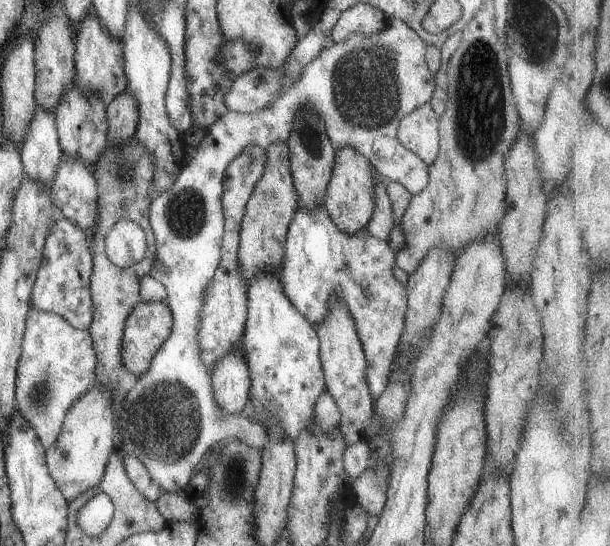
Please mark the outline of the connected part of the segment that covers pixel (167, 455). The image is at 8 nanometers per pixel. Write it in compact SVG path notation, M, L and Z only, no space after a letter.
M397 19L390 20L388 27L374 37L350 35L344 41L328 43L302 71L298 81L286 86L284 92L264 109L256 113L236 113L229 110L220 115L203 134L196 151L187 161L174 185L164 193L151 198L149 207L150 227L155 238L155 260L147 277L162 283L168 295L168 308L172 315L170 335L158 347L148 369L137 376L129 386L120 410L115 418L115 432L120 437L119 449L123 454L136 457L144 465L147 473L158 489L164 493L179 492L192 477L192 469L212 444L224 443L231 438L244 441L258 451L266 443L266 431L251 417L243 413L226 413L212 395L211 370L200 359L198 347L198 327L200 311L204 305L204 289L214 276L220 260L220 247L223 235L224 219L221 207L221 182L226 165L237 157L246 145L258 145L266 150L270 143L286 141L292 125L294 111L300 105L312 107L324 124L324 131L335 149L348 146L362 154L372 165L375 173L387 181L398 182L411 195L420 193L428 183L427 165L411 151L400 145L396 137L399 120L413 109L420 107L431 98L435 81L424 59L427 45L418 35Z

